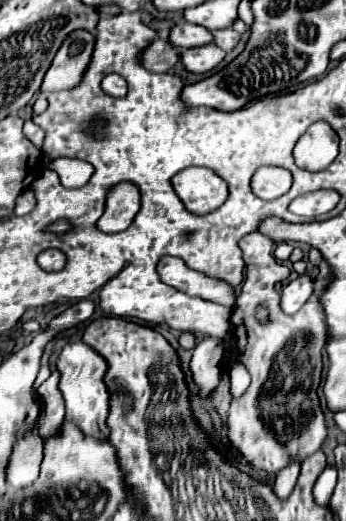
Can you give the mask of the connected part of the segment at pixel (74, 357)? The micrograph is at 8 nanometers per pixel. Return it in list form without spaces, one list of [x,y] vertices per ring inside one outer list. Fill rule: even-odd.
[[[83,341],[69,342],[64,345],[57,362],[57,370],[60,373],[58,389],[64,399],[66,407],[66,419],[72,419],[80,427],[84,435],[96,437],[98,441],[108,439],[108,391],[104,385],[104,373],[106,373],[106,361]]]

